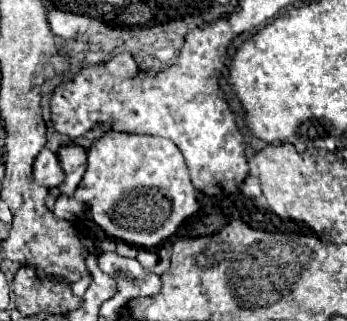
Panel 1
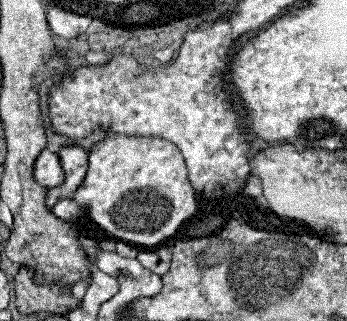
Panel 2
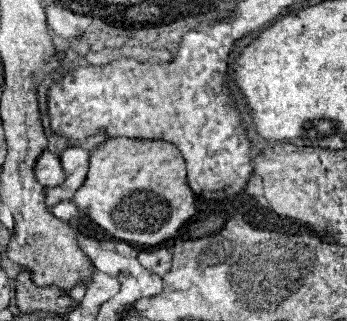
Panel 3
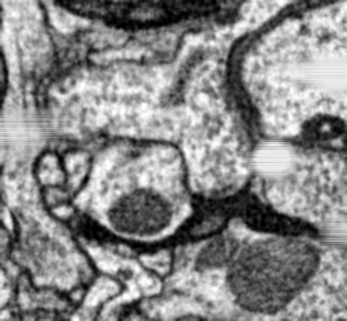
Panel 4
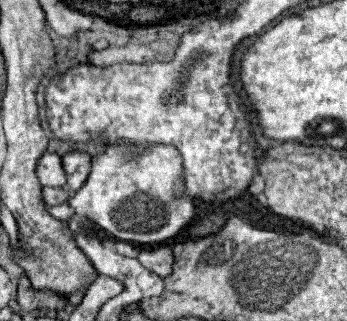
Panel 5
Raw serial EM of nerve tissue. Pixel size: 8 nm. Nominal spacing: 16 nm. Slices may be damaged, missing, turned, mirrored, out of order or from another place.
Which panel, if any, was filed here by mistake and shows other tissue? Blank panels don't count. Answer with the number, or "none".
none

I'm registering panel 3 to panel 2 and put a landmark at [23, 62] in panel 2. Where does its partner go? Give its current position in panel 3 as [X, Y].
[23, 62]

